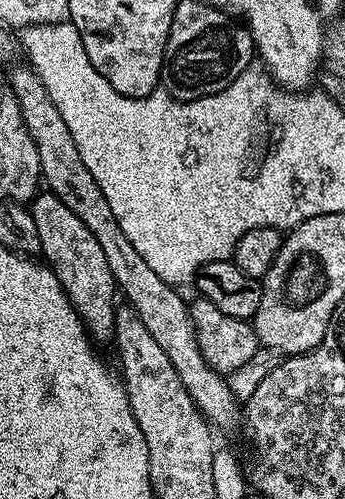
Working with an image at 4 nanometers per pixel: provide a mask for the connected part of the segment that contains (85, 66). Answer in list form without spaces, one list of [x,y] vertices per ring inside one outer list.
[[[69,21],[61,23],[32,23],[18,32],[17,42],[29,60],[32,71],[41,77],[45,89],[50,95],[54,91],[103,91],[107,82],[97,69],[93,69],[93,61],[89,61],[89,53],[85,53],[85,45],[81,41],[81,33]]]

